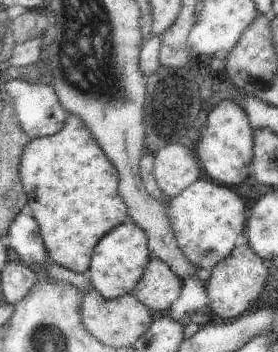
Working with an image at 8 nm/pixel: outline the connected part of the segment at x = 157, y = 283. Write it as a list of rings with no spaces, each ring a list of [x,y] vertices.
[[[150,259],[144,275],[131,294],[154,312],[167,312],[181,294],[181,280],[159,259]]]

